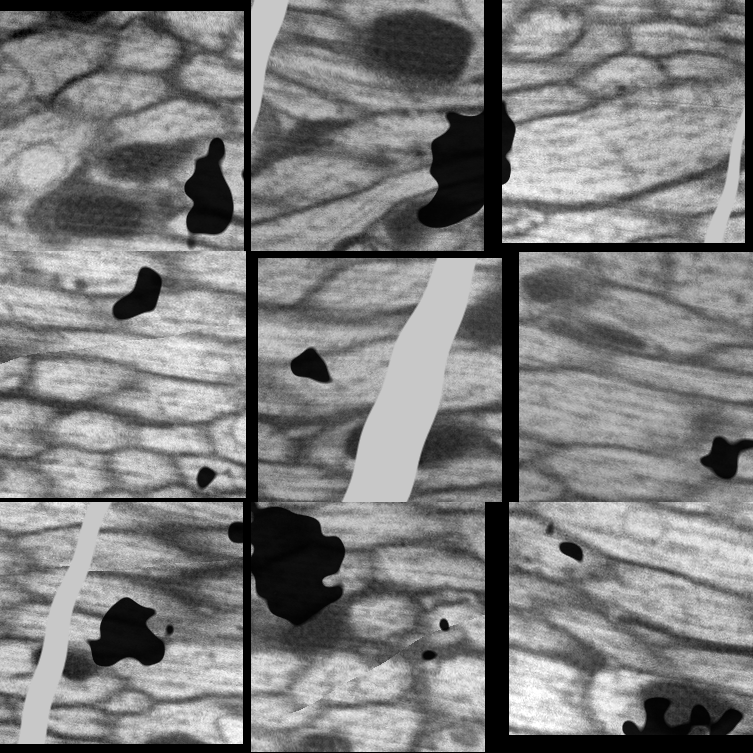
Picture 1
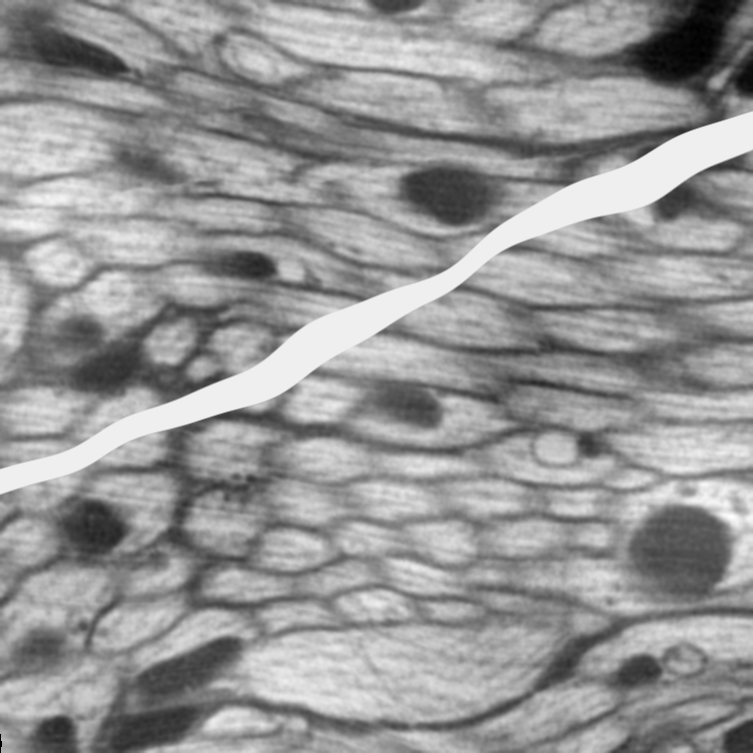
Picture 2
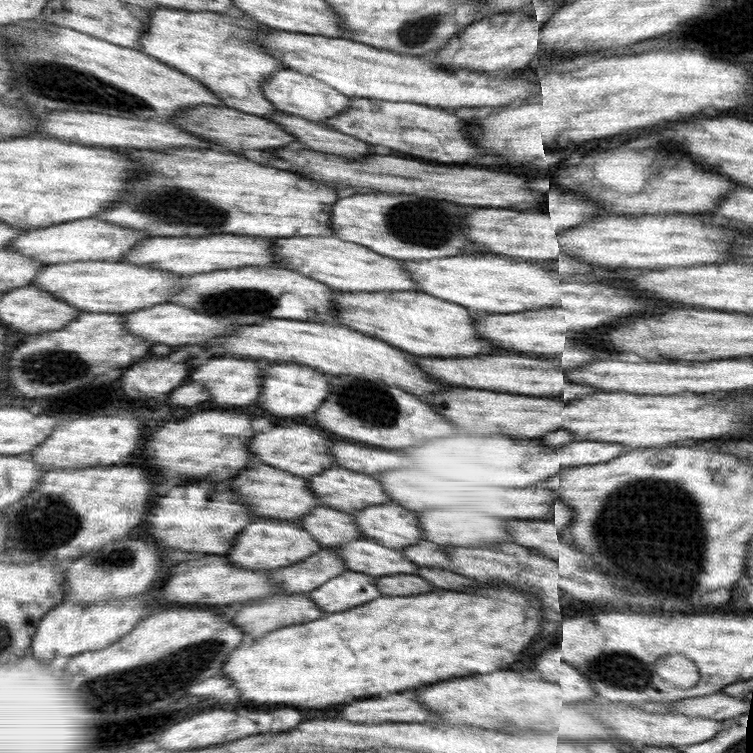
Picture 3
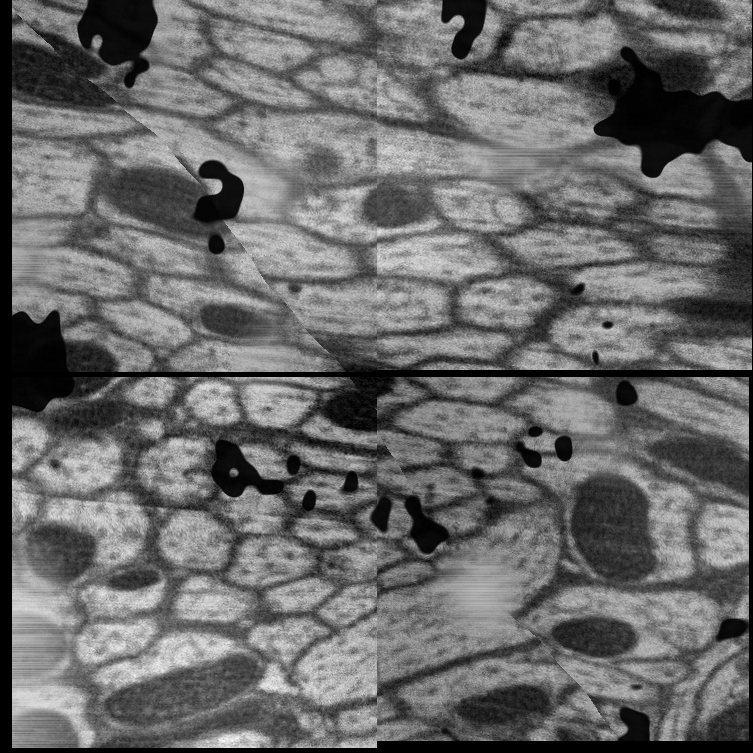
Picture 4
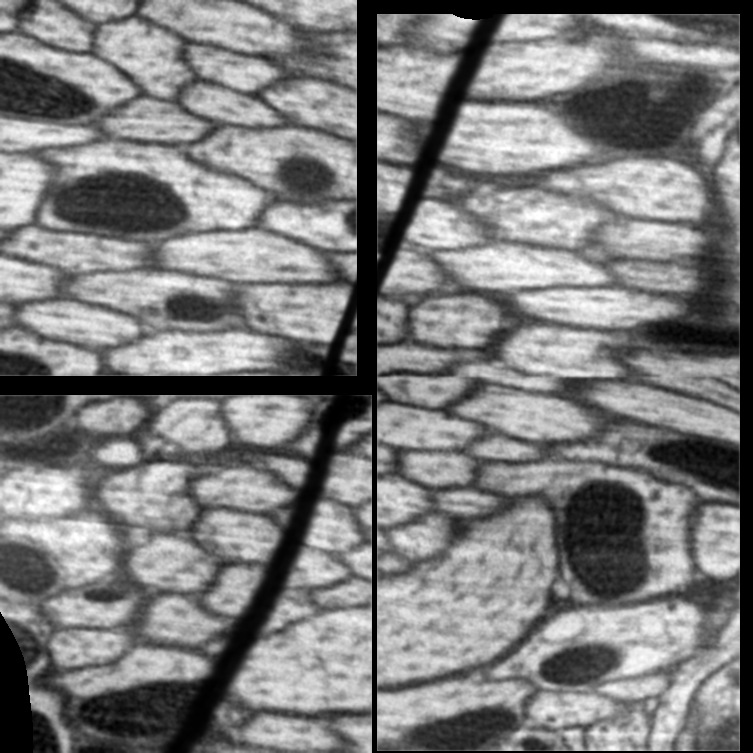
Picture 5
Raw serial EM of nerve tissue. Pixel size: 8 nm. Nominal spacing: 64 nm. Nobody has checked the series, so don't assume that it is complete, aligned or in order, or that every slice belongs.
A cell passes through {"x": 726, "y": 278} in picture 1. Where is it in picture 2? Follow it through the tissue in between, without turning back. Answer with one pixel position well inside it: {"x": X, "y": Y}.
{"x": 157, "y": 1}

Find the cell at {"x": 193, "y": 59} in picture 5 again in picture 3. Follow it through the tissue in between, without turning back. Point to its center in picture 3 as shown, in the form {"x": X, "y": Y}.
{"x": 306, "y": 98}

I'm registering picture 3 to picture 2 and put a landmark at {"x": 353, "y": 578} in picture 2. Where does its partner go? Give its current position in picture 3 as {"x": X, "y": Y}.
{"x": 333, "y": 566}

